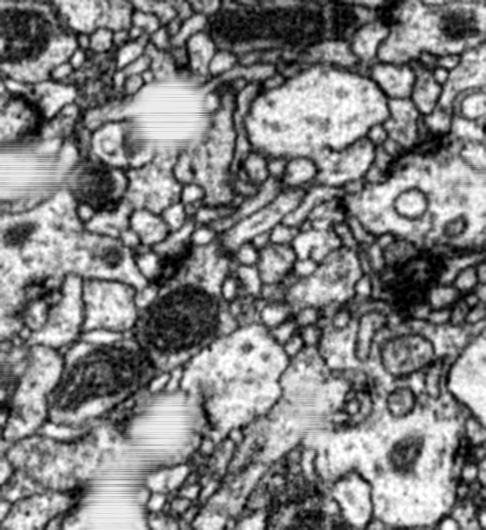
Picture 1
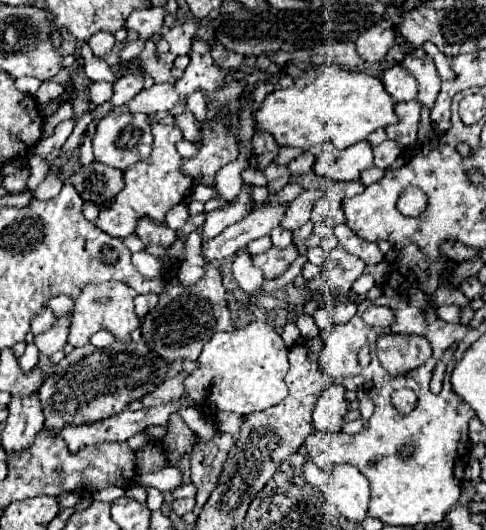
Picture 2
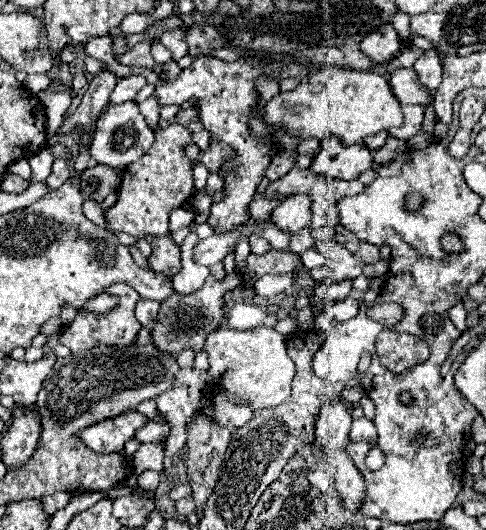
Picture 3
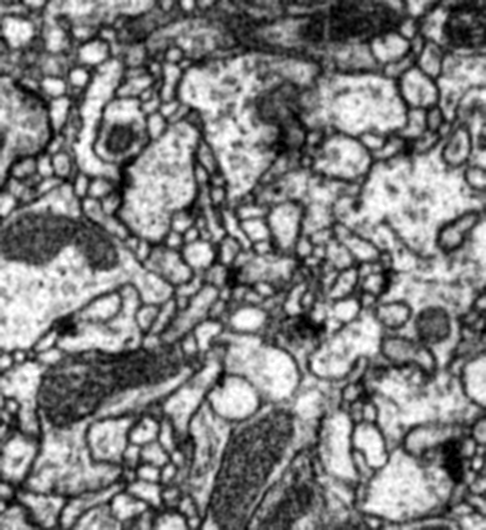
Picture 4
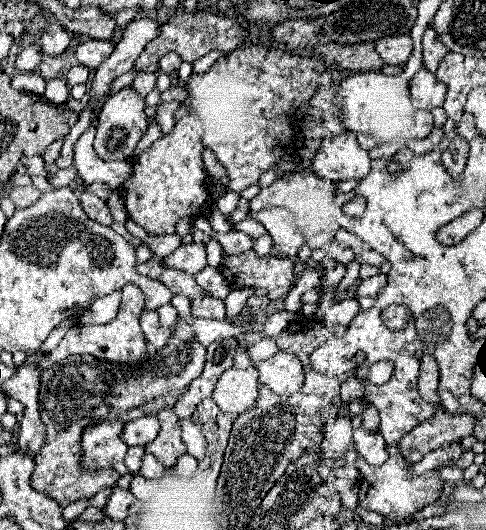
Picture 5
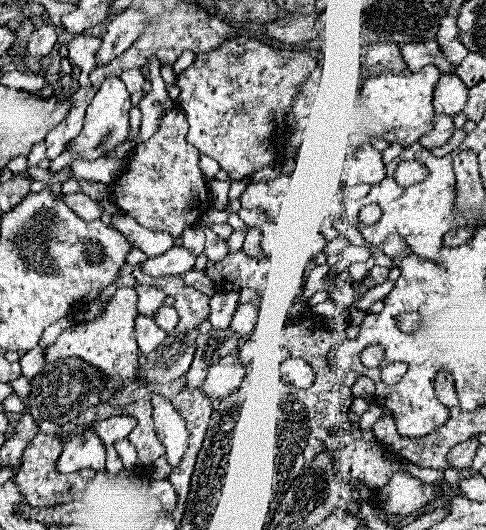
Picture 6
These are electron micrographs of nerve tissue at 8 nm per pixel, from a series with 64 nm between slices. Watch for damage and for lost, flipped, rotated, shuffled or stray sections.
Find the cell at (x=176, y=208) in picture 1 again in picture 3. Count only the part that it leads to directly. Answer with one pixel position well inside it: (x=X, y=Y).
(x=182, y=218)

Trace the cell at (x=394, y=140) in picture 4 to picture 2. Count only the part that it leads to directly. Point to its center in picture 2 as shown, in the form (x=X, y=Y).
(x=384, y=155)

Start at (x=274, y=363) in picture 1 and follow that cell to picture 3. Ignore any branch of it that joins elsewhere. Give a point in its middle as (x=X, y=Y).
(x=252, y=366)

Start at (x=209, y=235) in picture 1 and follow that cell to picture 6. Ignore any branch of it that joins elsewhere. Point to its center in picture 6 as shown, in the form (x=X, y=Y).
(x=235, y=103)

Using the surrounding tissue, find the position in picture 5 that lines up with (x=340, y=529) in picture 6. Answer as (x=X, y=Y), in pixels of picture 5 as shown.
(x=327, y=526)

